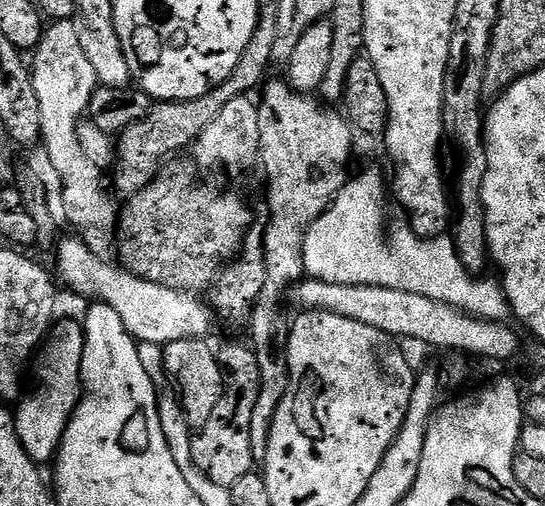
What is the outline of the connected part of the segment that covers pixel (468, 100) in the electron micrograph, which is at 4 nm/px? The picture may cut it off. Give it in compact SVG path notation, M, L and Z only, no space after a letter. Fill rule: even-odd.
M469 30L469 32L471 32L471 34L467 34L467 38L469 38L469 46L465 46L465 50L467 50L467 52L465 52L465 60L463 60L463 62L459 62L459 65L458 64L447 65L445 86L443 87L443 96L442 96L442 122L443 122L444 137L449 142L451 140L454 143L453 146L456 152L462 157L461 160L462 170L457 180L457 206L459 208L457 216L459 218L459 221L457 221L455 224L455 232L453 231L453 239L455 241L456 249L457 251L459 251L460 260L462 260L463 264L467 267L467 269L470 269L472 273L479 274L484 271L482 270L482 268L485 267L486 264L489 264L489 253L487 250L487 214L484 210L484 204L483 204L483 184L485 174L488 172L488 154L486 149L486 143L483 137L483 133L485 130L485 122L483 119L483 112L480 106L481 106L481 98L483 98L484 95L483 82L484 82L485 70L487 69L487 54L491 46L491 39L487 37L487 30Z

